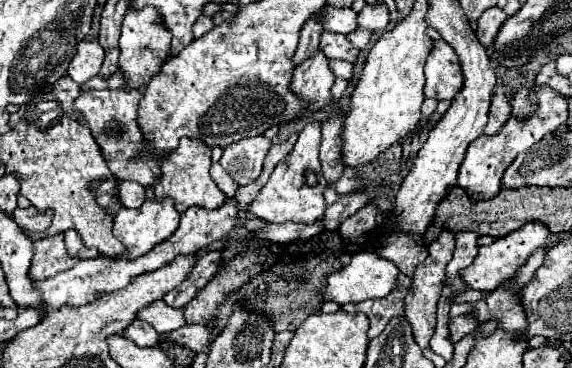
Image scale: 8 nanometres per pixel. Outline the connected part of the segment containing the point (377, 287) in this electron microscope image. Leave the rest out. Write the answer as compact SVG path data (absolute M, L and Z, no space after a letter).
M363 251L363 253L357 253L353 255L351 263L333 273L325 287L319 291L319 297L323 303L327 301L335 301L339 305L345 305L345 303L359 303L359 301L365 301L365 299L375 299L375 297L387 297L387 293L391 293L391 289L395 287L395 281L397 281L397 275L399 275L399 269L395 265L391 265L387 259L381 259L377 253L373 251Z

